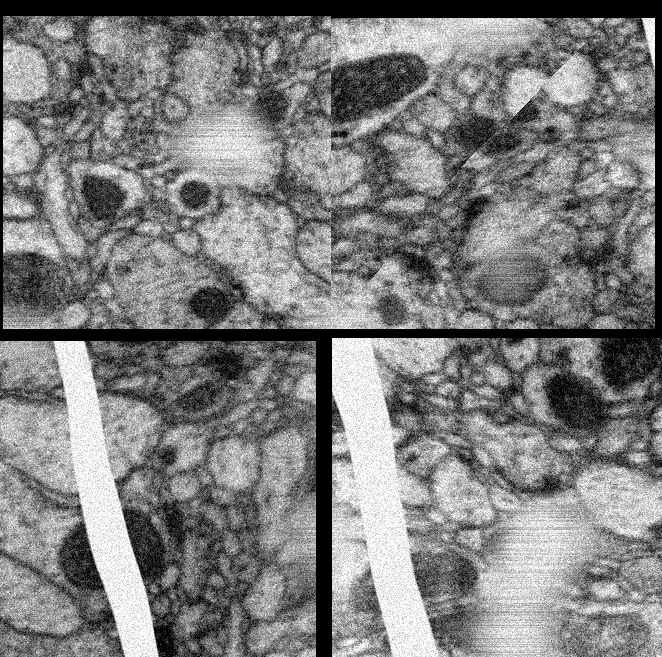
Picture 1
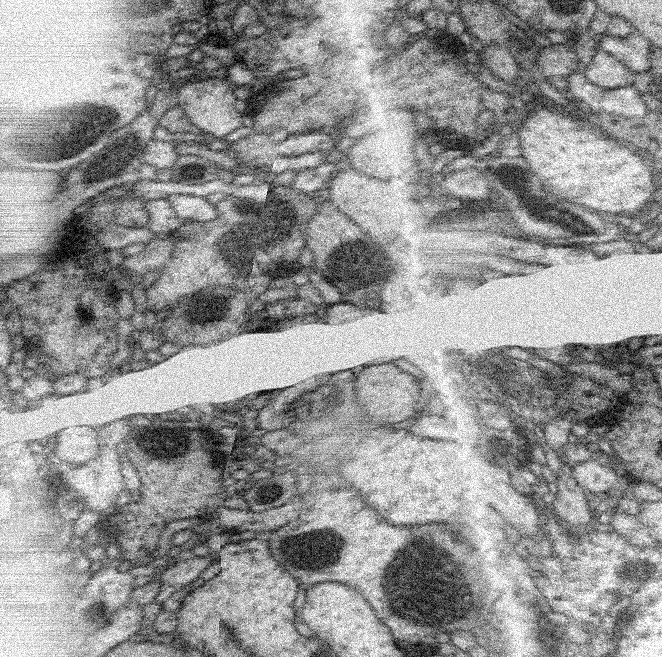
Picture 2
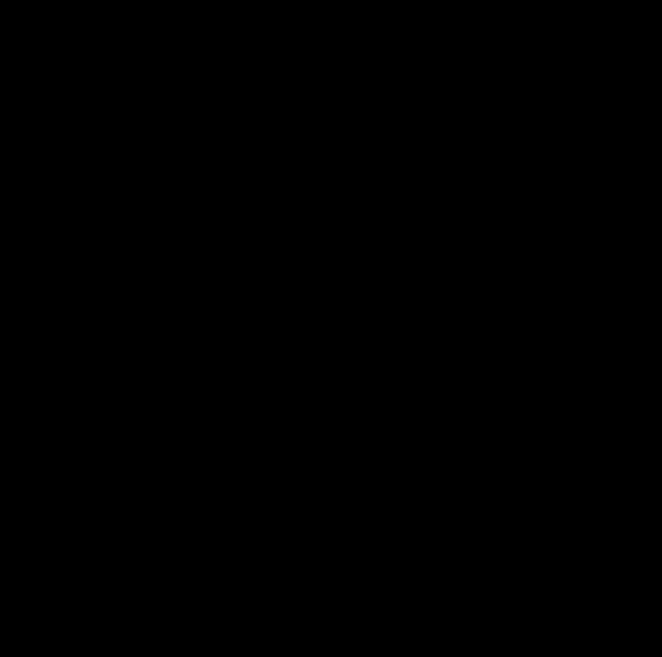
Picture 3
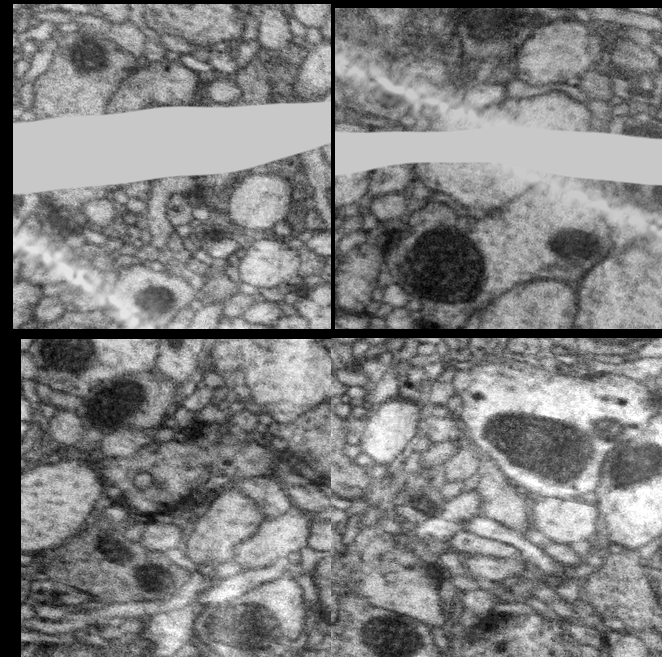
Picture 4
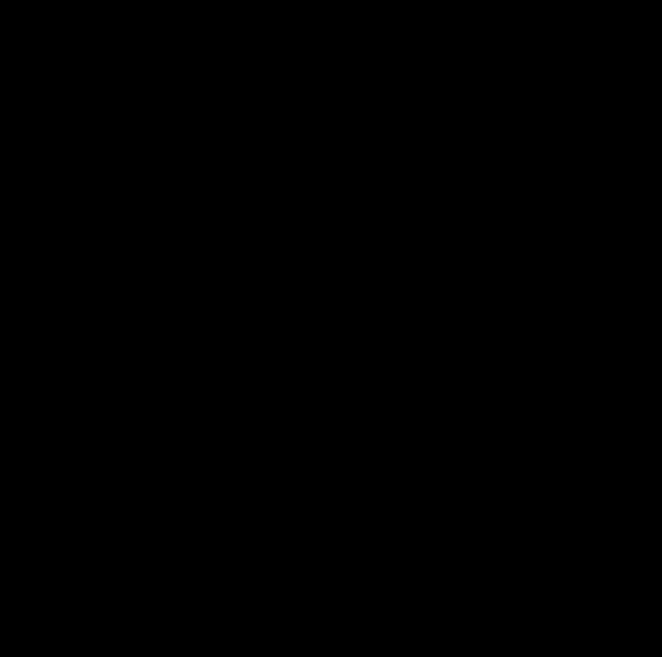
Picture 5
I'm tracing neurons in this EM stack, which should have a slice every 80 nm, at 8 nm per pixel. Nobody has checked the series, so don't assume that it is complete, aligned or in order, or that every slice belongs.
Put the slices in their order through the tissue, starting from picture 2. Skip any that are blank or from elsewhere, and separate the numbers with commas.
2, 4, 1

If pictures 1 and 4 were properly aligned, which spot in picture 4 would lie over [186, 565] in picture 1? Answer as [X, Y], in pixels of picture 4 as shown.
[371, 276]

